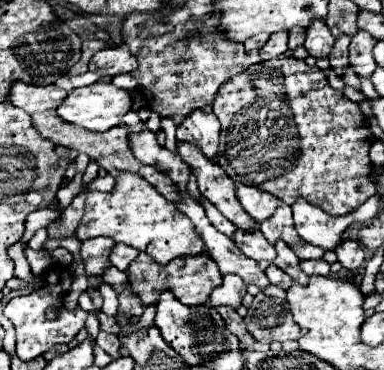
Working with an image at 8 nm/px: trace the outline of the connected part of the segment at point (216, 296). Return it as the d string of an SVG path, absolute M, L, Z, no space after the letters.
M224 275L222 285L218 285L212 295L210 295L210 305L218 307L218 305L230 305L234 309L238 309L238 305L242 303L242 297L246 295L246 285L242 279L238 279L238 275Z

